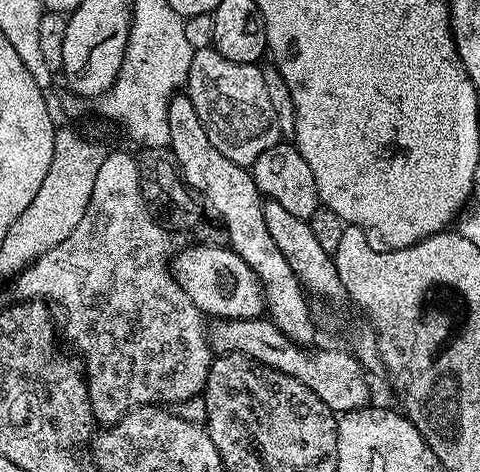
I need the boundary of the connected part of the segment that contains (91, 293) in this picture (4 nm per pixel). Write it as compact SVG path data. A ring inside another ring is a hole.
M109 151L106 152L103 159L103 167L99 167L99 175L95 177L95 191L91 191L87 211L83 211L83 219L79 219L75 231L71 231L71 235L67 235L67 239L63 239L63 243L59 243L53 249L48 249L42 257L38 257L16 278L16 281L18 280L17 289L21 292L22 298L44 299L49 303L58 301L65 308L65 313L69 316L69 335L77 341L78 351L76 350L76 352L83 358L83 368L89 383L89 401L93 404L93 416L98 422L112 423L119 420L129 410L136 409L138 405L154 404L153 389L162 397L160 400L165 402L185 401L188 397L195 396L196 393L198 396L205 388L205 380L209 369L213 366L215 353L214 350L209 350L209 341L205 338L206 318L201 310L195 307L195 303L191 303L191 299L187 299L187 291L183 291L183 287L179 287L179 283L173 277L168 236L170 237L170 234L155 220L141 194L137 157L134 154Z

